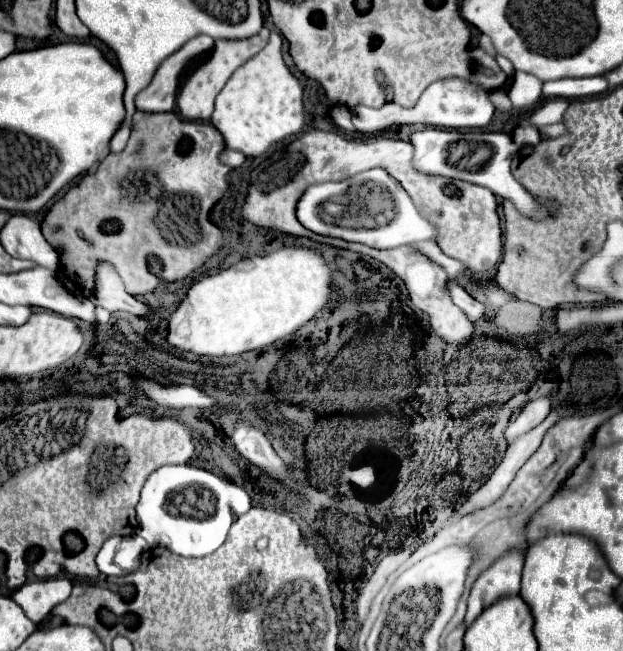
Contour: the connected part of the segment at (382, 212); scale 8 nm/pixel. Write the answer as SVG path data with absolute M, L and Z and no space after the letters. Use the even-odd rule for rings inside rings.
M370 169L340 183L318 183L308 187L308 193L298 203L296 215L306 229L318 235L340 237L346 241L360 241L376 249L394 249L418 241L438 243L438 227L416 211L412 199L402 189L402 185L396 179L392 179L384 169ZM388 199L392 203L392 213L388 213L386 207Z

